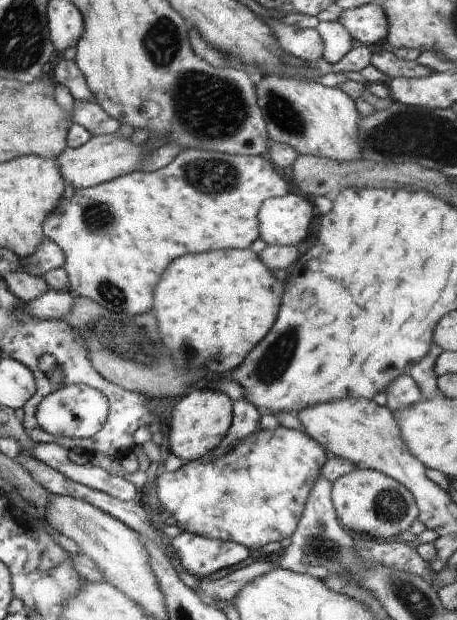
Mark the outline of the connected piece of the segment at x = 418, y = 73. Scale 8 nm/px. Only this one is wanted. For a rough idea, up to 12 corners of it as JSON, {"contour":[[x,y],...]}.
{"contour":[[373,48],[370,65],[389,78],[428,77],[435,70]]}

